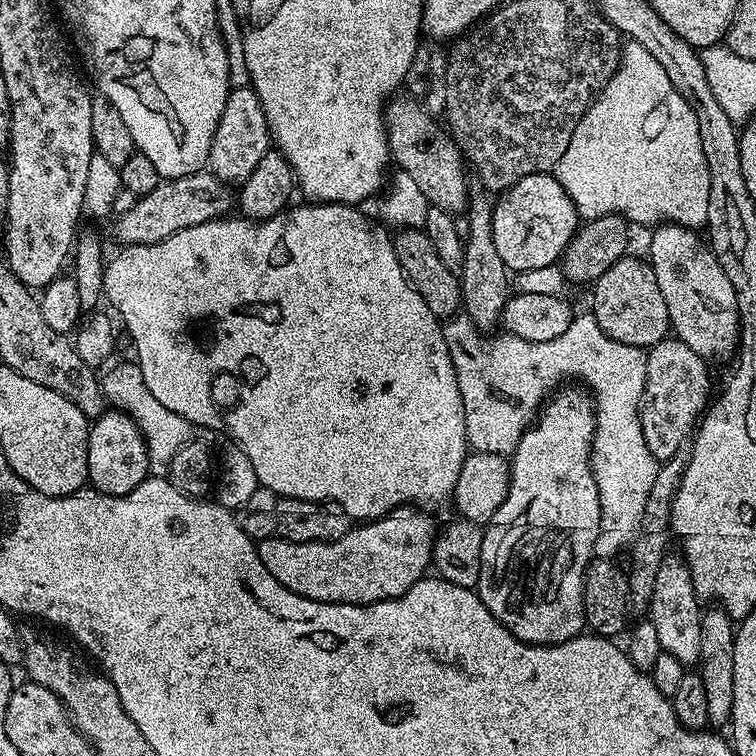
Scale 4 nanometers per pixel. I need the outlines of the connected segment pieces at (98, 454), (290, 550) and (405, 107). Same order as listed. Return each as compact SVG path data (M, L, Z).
M105 410L88 429L88 484L103 496L125 496L149 479L148 447L136 424L119 410Z
M401 506L395 508L393 512L387 512L384 516L378 517L376 520L370 520L361 523L359 526L353 526L349 532L342 538L338 538L334 542L294 542L293 540L285 540L283 538L275 538L276 540L259 541L258 551L260 553L260 566L269 571L282 584L291 590L294 594L305 596L311 600L318 602L326 602L327 604L373 604L379 600L393 600L396 596L401 596L403 592L408 592L410 586L414 586L418 581L425 579L427 568L432 564L432 545L434 543L434 528L432 532L432 520L427 516L427 511L421 510L416 506Z
M412 98L405 99L393 99L386 108L388 151L395 167L413 176L430 205L445 208L453 214L463 213L468 207L470 191L468 192L468 176L464 173L466 164L461 157L460 148L441 125L440 129L432 121L432 116L423 108L423 103Z

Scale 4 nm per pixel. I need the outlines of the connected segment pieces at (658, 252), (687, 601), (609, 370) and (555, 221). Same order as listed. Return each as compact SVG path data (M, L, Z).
M664 222L652 236L648 244L647 259L652 265L652 273L658 282L658 290L662 290L662 298L666 298L668 323L675 335L683 340L690 350L696 351L703 358L712 356L728 356L738 348L741 339L741 320L737 313L738 302L734 286L730 286L730 278L726 278L726 270L716 261L716 255L703 239L700 240L695 231L683 228L680 224Z
M665 555L658 566L658 578L654 578L654 590L652 591L652 600L648 604L646 613L647 619L652 620L655 633L658 634L658 642L661 643L662 653L673 655L682 665L692 666L700 659L702 650L702 601L696 595L692 575L688 565L684 563L679 555Z
M590 314L577 315L570 322L570 326L566 326L564 333L548 342L530 342L517 336L505 335L504 340L498 341L493 348L472 340L468 344L468 352L463 352L460 344L467 342L468 335L473 335L471 323L464 321L463 324L460 318L448 318L443 321L442 327L462 394L466 438L472 452L500 452L507 444L508 447L515 445L524 429L535 421L545 401L561 387L560 380L566 379L567 376L577 376L588 383L587 391L594 401L596 427L590 445L590 459L596 489L600 495L599 532L620 532L622 526L628 526L628 516L632 508L641 508L643 512L646 510L646 498L650 498L650 486L654 486L658 461L647 448L640 425L640 405L644 380L647 378L648 357L645 349L626 346L610 339Z
M543 172L522 178L495 201L492 210L494 246L513 273L556 264L578 227L578 209L555 175Z

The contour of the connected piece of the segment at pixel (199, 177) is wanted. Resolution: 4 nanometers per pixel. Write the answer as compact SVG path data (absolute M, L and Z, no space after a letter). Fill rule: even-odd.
M210 170L186 174L177 180L164 180L150 194L139 197L131 208L125 208L116 220L116 236L121 245L157 244L174 234L209 220L223 217L234 208L234 192Z

